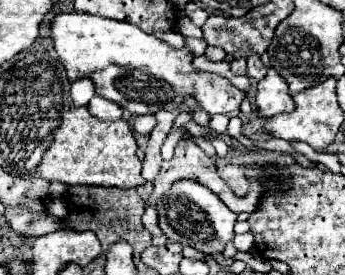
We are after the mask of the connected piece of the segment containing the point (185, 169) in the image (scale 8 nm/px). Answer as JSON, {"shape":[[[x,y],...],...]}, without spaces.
{"shape":[[[179,141],[177,143],[177,147],[175,147],[175,155],[173,155],[173,159],[171,161],[163,161],[163,167],[161,167],[161,171],[159,171],[159,177],[153,181],[153,193],[151,193],[151,197],[149,197],[149,201],[147,201],[147,205],[157,205],[157,201],[159,201],[159,197],[163,197],[163,193],[167,193],[167,189],[171,189],[171,185],[173,185],[173,181],[179,181],[179,179],[191,179],[191,181],[197,181],[197,183],[201,183],[201,185],[205,185],[207,189],[211,189],[217,197],[221,197],[221,201],[233,211],[233,213],[243,213],[243,211],[247,211],[247,213],[251,213],[251,211],[255,211],[257,209],[257,203],[259,203],[259,195],[261,195],[261,187],[257,185],[257,181],[259,179],[255,179],[255,173],[247,173],[247,177],[251,179],[251,183],[253,183],[251,190],[245,197],[235,197],[233,193],[231,193],[231,189],[229,189],[229,185],[219,177],[219,173],[217,173],[217,167],[213,165],[213,161],[207,157],[207,153],[201,149],[201,147],[197,147],[197,145],[193,145],[193,143],[185,143],[185,141]]]}

